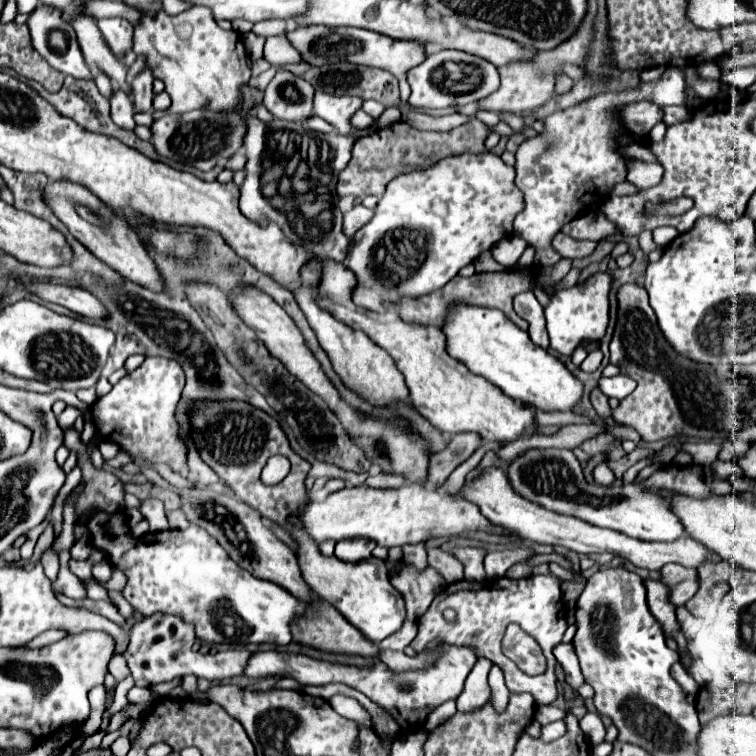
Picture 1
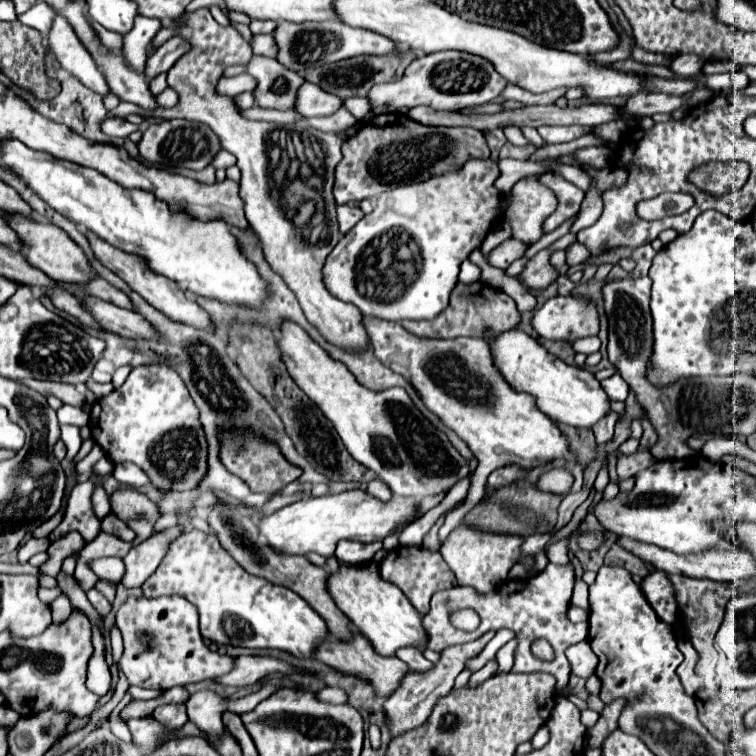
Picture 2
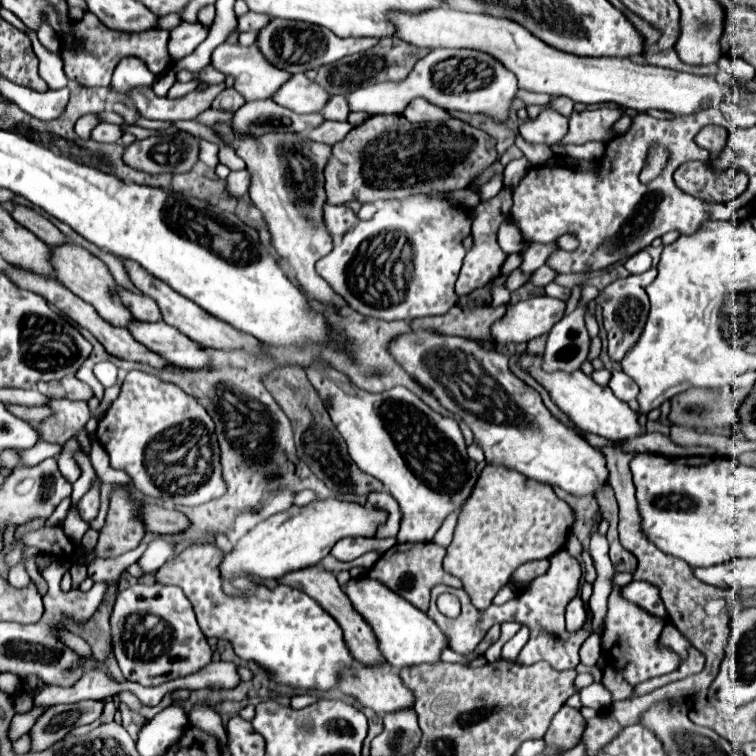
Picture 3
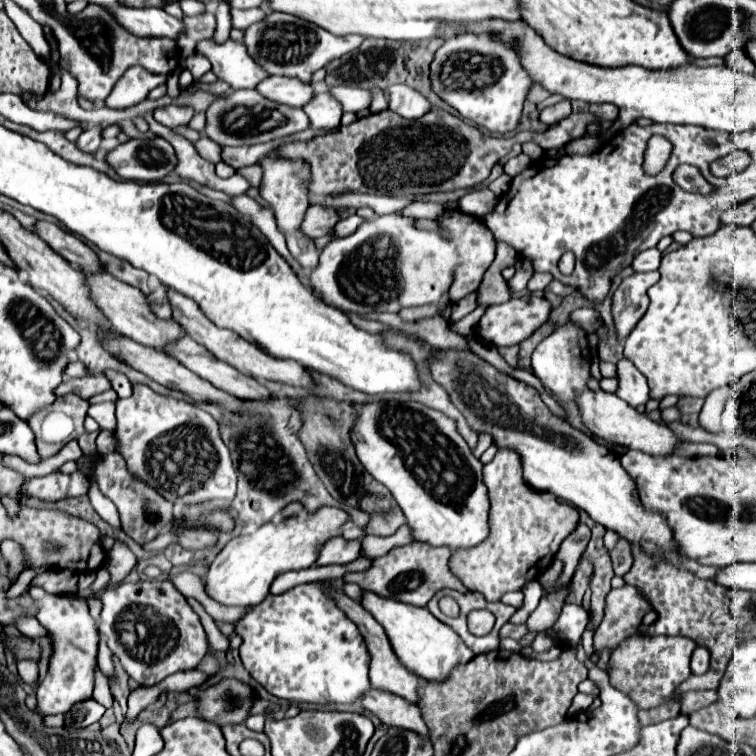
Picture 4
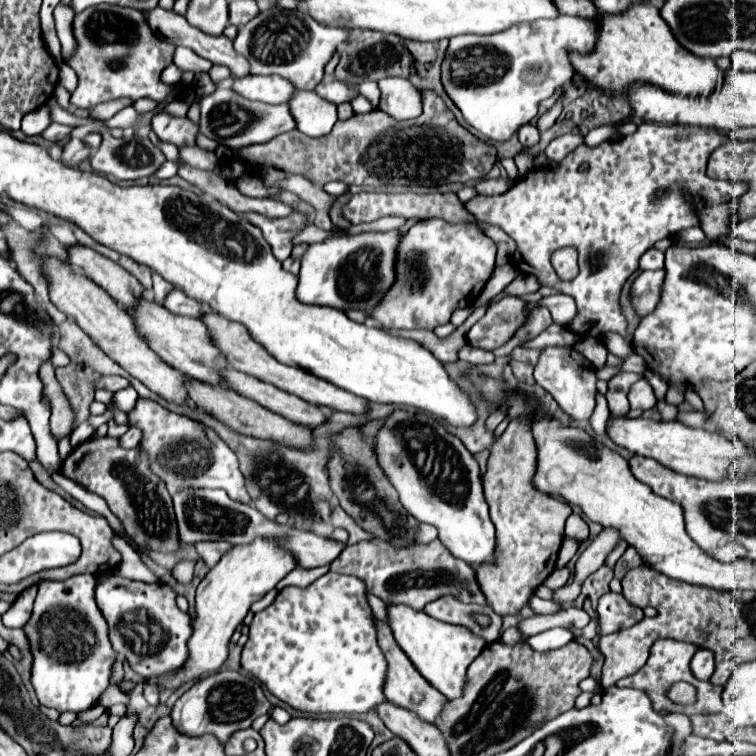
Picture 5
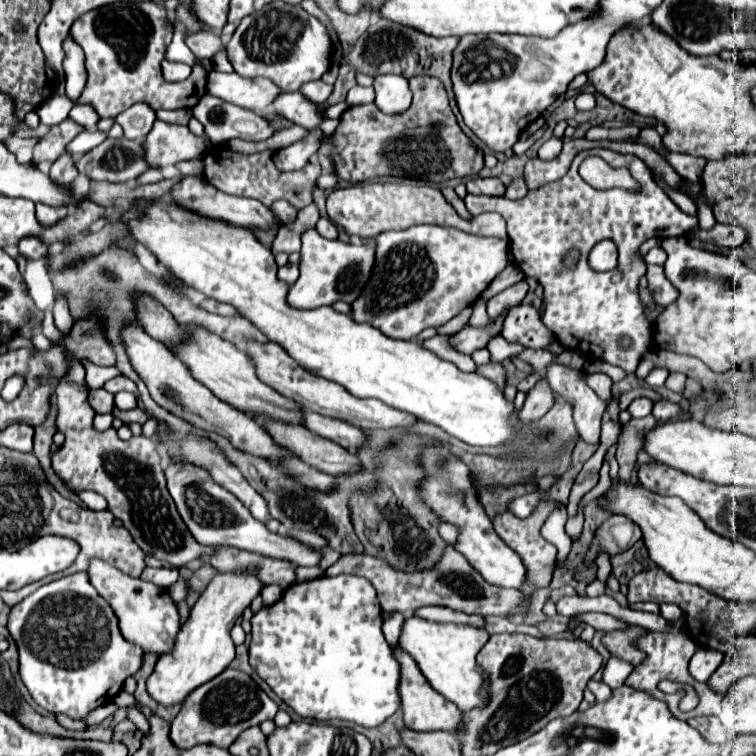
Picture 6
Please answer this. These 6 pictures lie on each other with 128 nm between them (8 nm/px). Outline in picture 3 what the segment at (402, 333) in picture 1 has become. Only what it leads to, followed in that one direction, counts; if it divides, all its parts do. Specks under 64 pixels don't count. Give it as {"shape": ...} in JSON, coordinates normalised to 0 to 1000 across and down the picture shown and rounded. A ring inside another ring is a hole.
{"shape":[[[537,439],[516,450],[513,466],[521,476],[558,511],[566,513],[585,540],[608,550],[627,574],[627,587],[638,593],[643,614],[661,614],[677,619],[698,632],[722,638],[728,643],[741,643],[743,648],[759,656],[786,653],[796,638],[804,632],[804,619],[799,601],[783,593],[765,571],[738,558],[717,534],[714,521],[677,495],[672,484],[672,471],[659,463],[643,463],[630,450],[603,447],[603,444],[579,444],[566,439]]]}

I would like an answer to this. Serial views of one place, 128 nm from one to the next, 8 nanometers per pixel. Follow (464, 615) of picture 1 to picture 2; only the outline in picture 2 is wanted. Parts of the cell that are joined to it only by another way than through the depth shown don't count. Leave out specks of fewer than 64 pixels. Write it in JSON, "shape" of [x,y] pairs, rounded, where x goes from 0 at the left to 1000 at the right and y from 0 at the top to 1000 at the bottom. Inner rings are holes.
{"shape":[[[725,746],[712,762],[704,762],[698,767],[693,767],[693,765],[669,767],[661,772],[661,778],[653,778],[653,783],[646,783],[646,786],[635,786],[619,775],[601,775],[595,780],[585,780],[571,788],[569,810],[558,817],[558,825],[561,825],[561,833],[566,833],[569,847],[630,847],[648,833],[661,833],[661,831],[677,833],[685,844],[685,852],[680,860],[677,889],[683,889],[683,892],[725,889],[735,897],[735,918],[741,918],[754,897],[754,878],[751,878],[751,870],[746,868],[746,860],[762,849],[775,847],[775,841],[778,841],[778,825],[757,825],[749,815],[757,778],[759,778],[757,746],[751,746],[751,749]],[[608,804],[624,804],[635,815],[635,828],[627,836],[611,836],[595,825],[593,812],[598,807],[608,807]],[[709,844],[720,844],[728,849],[728,854],[733,857],[733,865],[735,865],[735,870],[730,876],[709,873],[701,865],[701,849]]]}

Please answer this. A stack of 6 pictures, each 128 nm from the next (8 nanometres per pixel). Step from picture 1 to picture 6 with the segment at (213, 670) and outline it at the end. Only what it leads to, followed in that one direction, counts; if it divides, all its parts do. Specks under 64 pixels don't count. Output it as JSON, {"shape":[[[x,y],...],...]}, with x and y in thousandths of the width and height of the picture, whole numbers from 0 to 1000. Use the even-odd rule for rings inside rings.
{"shape":[[[135,741],[119,743],[116,762],[119,772],[148,802],[159,825],[159,836],[169,849],[177,849],[180,854],[190,857],[190,865],[204,865],[206,870],[228,862],[230,847],[238,836],[238,812],[220,778],[212,778],[201,770],[190,770],[185,765],[175,765]]]}

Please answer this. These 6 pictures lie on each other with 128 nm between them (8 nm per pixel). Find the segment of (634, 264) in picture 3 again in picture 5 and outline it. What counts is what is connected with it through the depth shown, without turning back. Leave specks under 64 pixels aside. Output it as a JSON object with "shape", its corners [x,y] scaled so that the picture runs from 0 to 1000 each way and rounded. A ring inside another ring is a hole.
{"shape":[[[860,328],[849,341],[847,341],[847,357],[873,357],[878,352],[878,333]]]}

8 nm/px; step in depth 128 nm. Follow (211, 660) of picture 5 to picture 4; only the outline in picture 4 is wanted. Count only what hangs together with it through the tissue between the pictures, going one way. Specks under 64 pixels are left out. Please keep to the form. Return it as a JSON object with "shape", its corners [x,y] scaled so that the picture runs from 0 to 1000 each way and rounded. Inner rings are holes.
{"shape":[[[429,669],[405,680],[402,688],[381,683],[373,690],[349,693],[333,706],[304,714],[278,746],[272,762],[272,783],[299,802],[339,802],[354,788],[360,767],[384,754],[402,754],[418,743],[426,720],[442,709],[452,709],[460,680],[452,672]]]}

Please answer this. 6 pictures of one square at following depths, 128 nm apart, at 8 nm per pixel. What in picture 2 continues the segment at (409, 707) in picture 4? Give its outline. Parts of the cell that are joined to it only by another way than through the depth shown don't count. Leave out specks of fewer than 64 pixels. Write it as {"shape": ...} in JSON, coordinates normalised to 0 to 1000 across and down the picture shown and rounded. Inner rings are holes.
{"shape":[[[471,833],[471,841],[466,847],[444,847],[444,844],[431,844],[418,854],[418,862],[413,862],[418,873],[431,876],[434,881],[455,889],[455,892],[468,892],[476,897],[484,897],[492,902],[495,913],[497,913],[497,923],[500,926],[511,926],[526,907],[529,899],[534,894],[534,889],[540,889],[537,878],[532,873],[526,873],[524,868],[503,868],[495,862],[492,852],[487,849],[484,841],[476,839],[476,833]]]}

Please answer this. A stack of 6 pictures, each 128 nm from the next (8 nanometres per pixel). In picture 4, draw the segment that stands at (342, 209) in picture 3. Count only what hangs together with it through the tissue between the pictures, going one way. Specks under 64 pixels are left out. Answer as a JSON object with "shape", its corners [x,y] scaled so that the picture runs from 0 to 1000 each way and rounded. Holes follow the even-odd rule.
{"shape":[[[418,270],[418,272],[410,272],[405,280],[399,294],[399,307],[410,315],[423,315],[423,312],[431,312],[444,299],[447,291],[450,286],[444,275]]]}

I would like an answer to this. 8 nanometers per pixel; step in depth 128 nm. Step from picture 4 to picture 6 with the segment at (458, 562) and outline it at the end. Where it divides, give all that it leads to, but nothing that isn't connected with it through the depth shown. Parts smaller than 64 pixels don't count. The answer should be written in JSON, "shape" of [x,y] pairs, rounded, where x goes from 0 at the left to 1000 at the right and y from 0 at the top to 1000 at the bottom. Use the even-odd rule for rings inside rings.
{"shape":[[[714,503],[709,508],[706,516],[701,516],[701,521],[696,524],[696,532],[688,542],[688,556],[693,556],[693,561],[704,561],[709,556],[714,556],[728,537],[733,534],[733,519],[725,513],[725,508],[720,503]],[[728,661],[728,664],[714,664],[698,685],[685,685],[685,683],[680,683],[675,675],[669,675],[669,677],[664,677],[664,680],[656,680],[656,683],[653,683],[653,701],[656,701],[659,709],[690,738],[690,743],[693,743],[693,749],[696,749],[698,770],[693,772],[693,778],[696,778],[696,780],[693,780],[693,788],[701,788],[709,778],[725,775],[728,767],[730,767],[730,754],[733,754],[733,746],[735,746],[735,725],[717,712],[714,698],[717,698],[717,693],[722,690],[722,685],[728,683],[728,677],[730,677],[738,667],[741,667],[741,664],[733,664],[733,661]]]}

